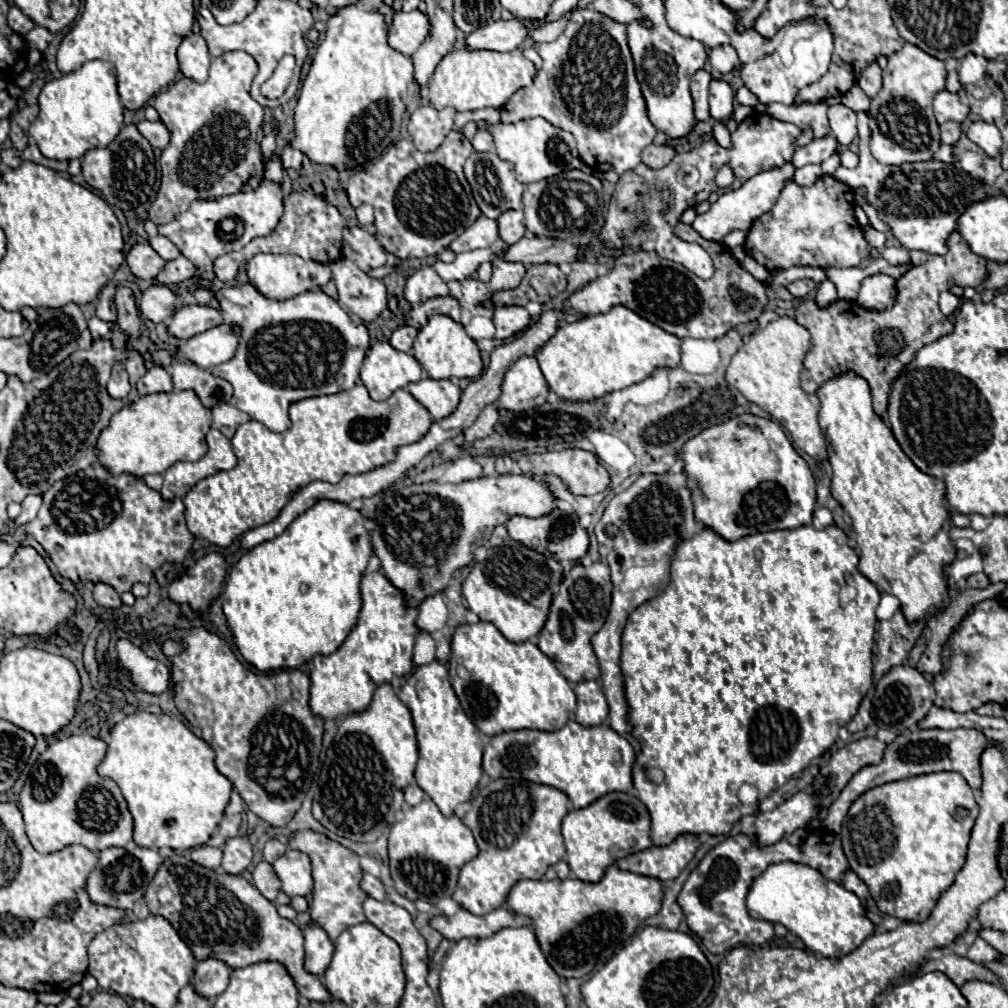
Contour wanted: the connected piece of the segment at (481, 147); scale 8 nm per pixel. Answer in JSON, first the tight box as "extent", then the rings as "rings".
{"extent":[472,129,494,151],"rings":[[[480,129],[472,139],[472,145],[476,151],[494,151],[494,139],[488,129]]]}

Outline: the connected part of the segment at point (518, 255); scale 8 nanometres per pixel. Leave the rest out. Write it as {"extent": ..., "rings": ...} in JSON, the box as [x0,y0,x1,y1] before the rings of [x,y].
{"extent":[500,237,578,265],"rings":[[[522,237],[520,241],[506,247],[506,251],[500,255],[504,261],[516,261],[524,265],[534,263],[572,263],[578,259],[578,247],[568,245],[560,239],[540,239],[540,237]]]}

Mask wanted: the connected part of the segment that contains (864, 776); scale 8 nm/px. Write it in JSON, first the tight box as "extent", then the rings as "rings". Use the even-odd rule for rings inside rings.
{"extent":[822,729,1002,833],"rings":[[[910,729],[910,731],[902,731],[884,751],[882,761],[878,765],[866,765],[862,767],[850,781],[848,785],[842,789],[842,793],[838,795],[838,799],[834,799],[834,803],[828,807],[828,815],[822,821],[822,825],[832,831],[838,833],[840,825],[850,809],[850,805],[868,789],[890,783],[890,781],[900,781],[900,779],[908,779],[914,775],[926,775],[926,773],[936,773],[936,771],[956,771],[960,773],[972,789],[980,789],[982,787],[982,771],[980,771],[980,755],[986,747],[996,745],[1002,749],[1002,743],[998,741],[990,741],[986,739],[978,729],[952,729],[952,731],[944,731],[944,729]]]}

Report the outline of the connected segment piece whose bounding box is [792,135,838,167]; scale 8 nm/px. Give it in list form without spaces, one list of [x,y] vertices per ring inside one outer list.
[[[828,135],[824,139],[814,139],[806,147],[802,147],[794,153],[792,163],[796,167],[804,167],[808,163],[822,163],[836,151],[836,147],[838,147],[838,141],[832,135]]]

